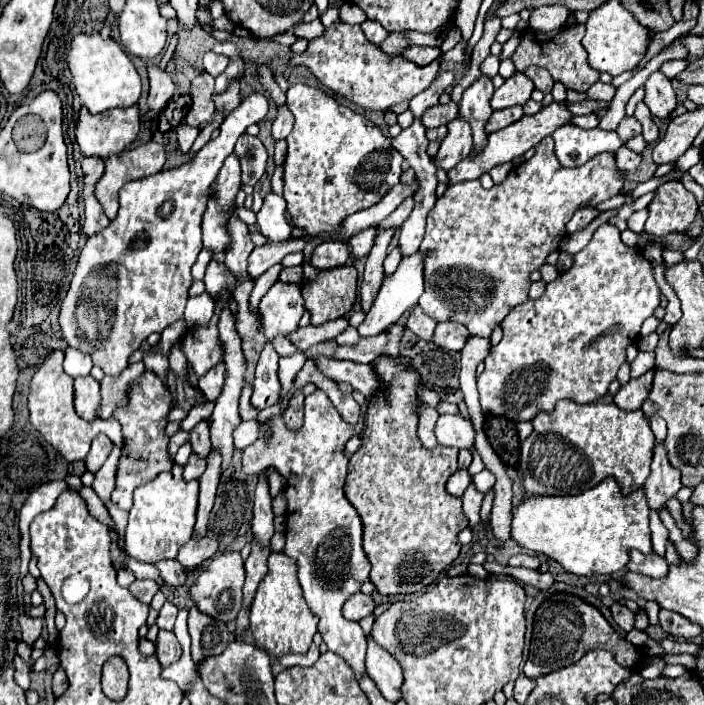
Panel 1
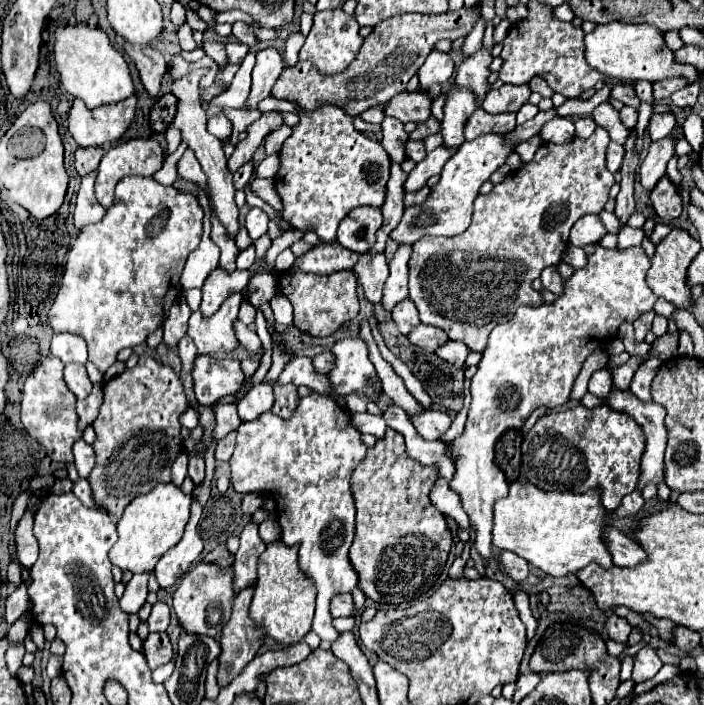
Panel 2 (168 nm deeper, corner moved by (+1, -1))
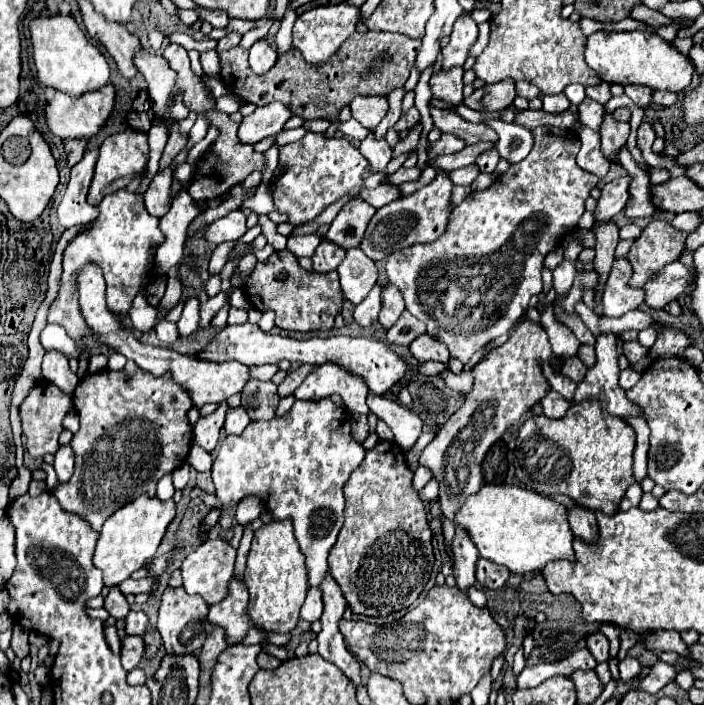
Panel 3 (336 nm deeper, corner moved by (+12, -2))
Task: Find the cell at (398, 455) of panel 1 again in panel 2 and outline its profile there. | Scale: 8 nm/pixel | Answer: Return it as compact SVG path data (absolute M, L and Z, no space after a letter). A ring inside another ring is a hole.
M387 429L375 447L367 449L367 457L353 471L351 493L357 507L357 533L349 549L349 559L359 573L359 589L369 599L387 605L421 599L435 587L443 573L453 545L453 533L447 525L447 517L429 503L431 485L435 485L435 469L427 469L427 465L419 465L419 461L407 457L403 435L393 429Z

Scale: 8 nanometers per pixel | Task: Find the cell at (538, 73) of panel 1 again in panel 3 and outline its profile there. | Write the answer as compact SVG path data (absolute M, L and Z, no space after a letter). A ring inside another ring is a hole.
M518 80L518 82L516 82L516 94L518 94L518 96L524 96L524 98L528 98L528 100L532 100L534 96L540 94L540 90L538 90L532 82Z

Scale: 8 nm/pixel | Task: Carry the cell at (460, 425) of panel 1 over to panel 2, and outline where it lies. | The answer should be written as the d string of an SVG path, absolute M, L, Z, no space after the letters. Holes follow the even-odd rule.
M425 411L423 415L413 419L417 433L427 441L437 441L449 427L453 417L443 411Z

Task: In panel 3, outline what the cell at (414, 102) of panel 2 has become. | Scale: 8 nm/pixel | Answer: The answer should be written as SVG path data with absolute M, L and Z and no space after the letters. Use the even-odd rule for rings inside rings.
M360 96L350 102L352 118L358 120L364 128L376 128L378 122L388 112L386 96Z

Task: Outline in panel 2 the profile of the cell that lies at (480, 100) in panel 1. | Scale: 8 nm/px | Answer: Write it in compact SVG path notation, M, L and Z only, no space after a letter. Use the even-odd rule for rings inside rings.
M481 49L481 51L477 51L475 55L467 57L467 59L463 61L463 65L457 69L455 85L469 87L469 89L475 93L477 101L479 101L477 107L481 107L481 101L483 101L485 93L489 91L487 77L489 77L489 73L491 73L491 71L489 71L491 59L493 59L491 53L485 51L485 49Z

